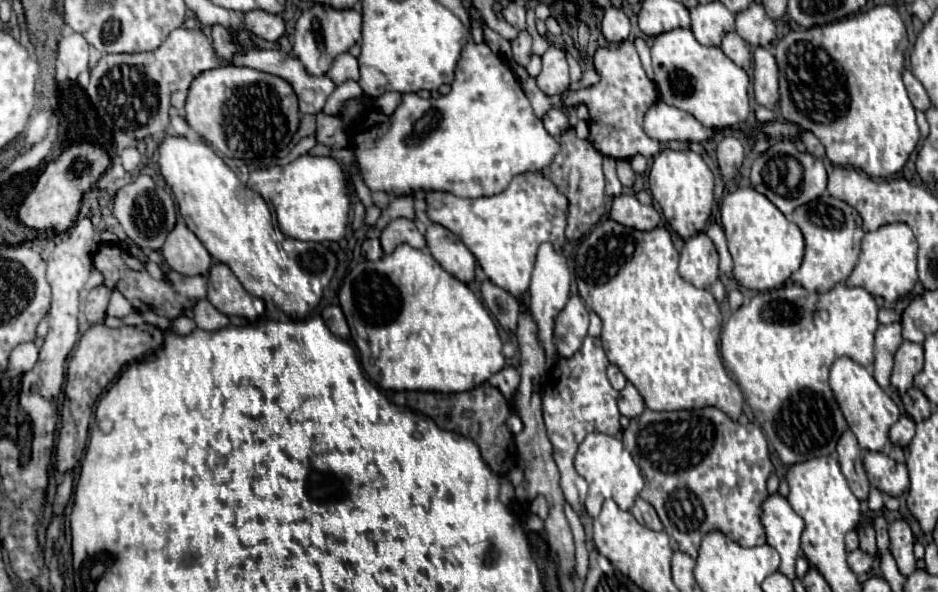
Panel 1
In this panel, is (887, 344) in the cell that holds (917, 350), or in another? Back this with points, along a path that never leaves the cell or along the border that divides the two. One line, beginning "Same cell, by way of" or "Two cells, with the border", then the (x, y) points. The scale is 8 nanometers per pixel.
Two cells, with the border (891, 387), (890, 376), (894, 365), (895, 351), (899, 349), (901, 343), (903, 343), (904, 340)

